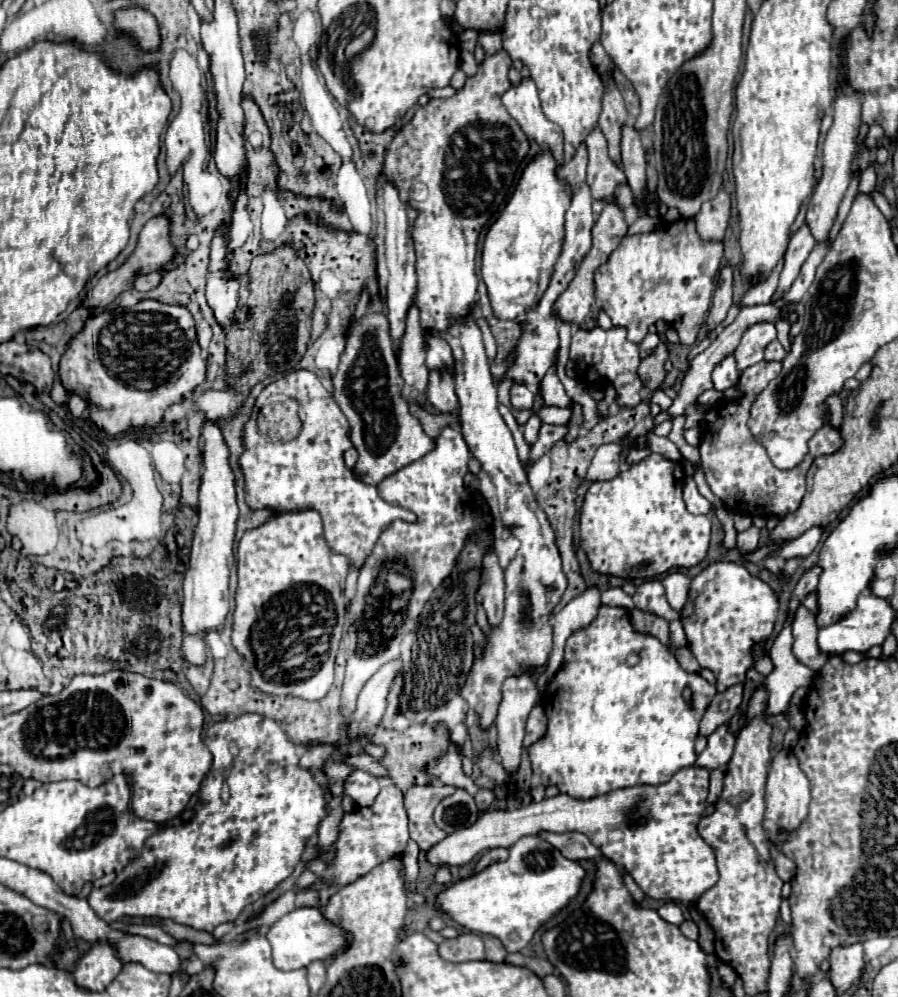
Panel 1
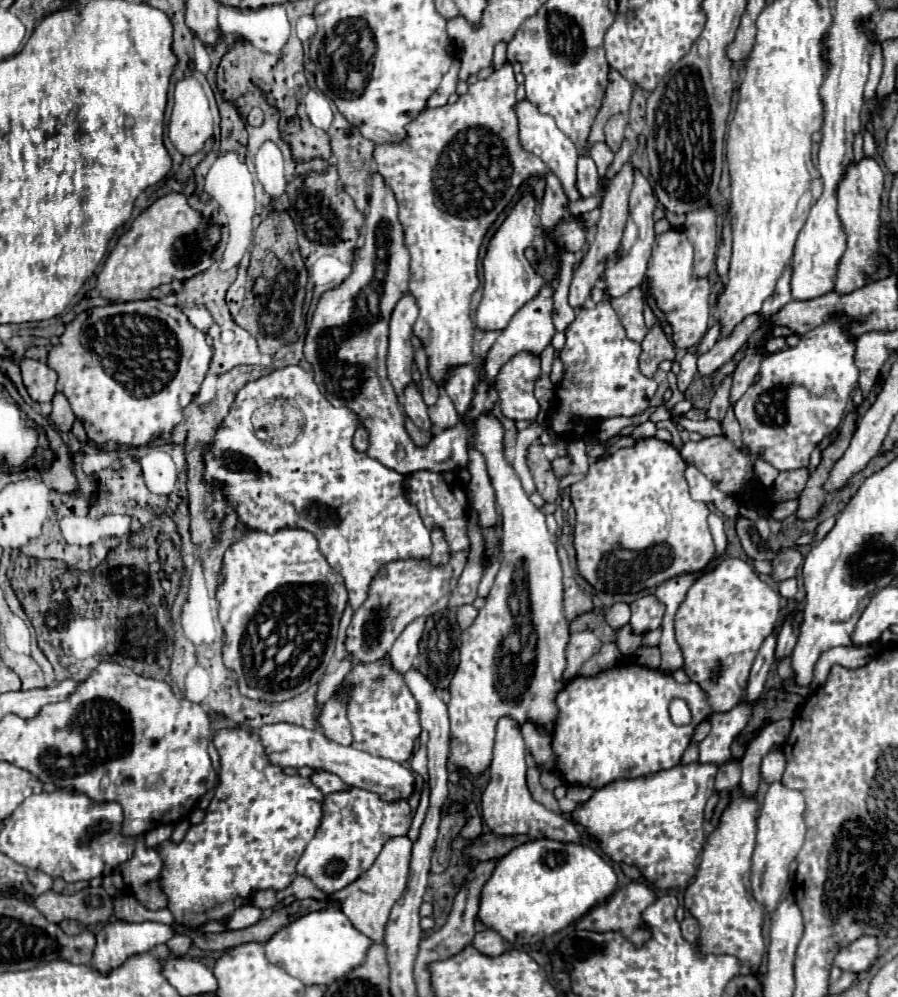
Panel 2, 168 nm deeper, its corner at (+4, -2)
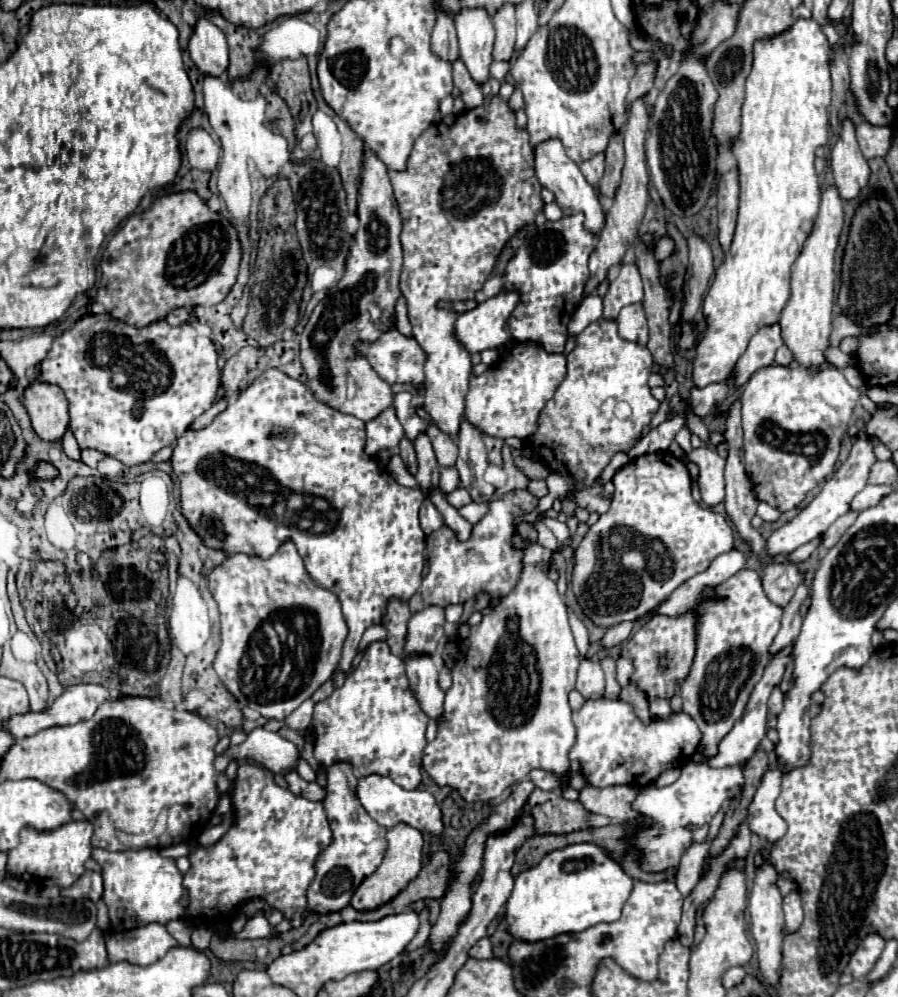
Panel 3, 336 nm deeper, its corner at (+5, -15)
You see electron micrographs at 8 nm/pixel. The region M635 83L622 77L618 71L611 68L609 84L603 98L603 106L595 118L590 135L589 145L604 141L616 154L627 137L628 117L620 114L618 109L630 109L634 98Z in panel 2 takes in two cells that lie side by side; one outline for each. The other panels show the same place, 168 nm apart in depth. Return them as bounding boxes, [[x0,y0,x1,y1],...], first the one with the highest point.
[[589,68,635,145],[603,114,629,154]]

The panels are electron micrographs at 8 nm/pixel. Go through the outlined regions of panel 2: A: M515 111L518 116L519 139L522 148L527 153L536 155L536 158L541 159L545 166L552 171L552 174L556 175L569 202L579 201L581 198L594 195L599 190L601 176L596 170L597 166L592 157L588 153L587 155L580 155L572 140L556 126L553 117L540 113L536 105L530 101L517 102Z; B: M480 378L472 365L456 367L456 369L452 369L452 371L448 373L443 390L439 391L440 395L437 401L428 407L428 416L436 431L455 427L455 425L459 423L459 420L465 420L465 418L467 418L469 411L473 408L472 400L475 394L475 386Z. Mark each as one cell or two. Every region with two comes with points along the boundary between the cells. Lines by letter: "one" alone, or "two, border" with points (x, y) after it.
A: two, border (580, 155), (576, 162), (576, 186), (581, 197)
B: two, border (443, 389), (451, 400), (459, 419)

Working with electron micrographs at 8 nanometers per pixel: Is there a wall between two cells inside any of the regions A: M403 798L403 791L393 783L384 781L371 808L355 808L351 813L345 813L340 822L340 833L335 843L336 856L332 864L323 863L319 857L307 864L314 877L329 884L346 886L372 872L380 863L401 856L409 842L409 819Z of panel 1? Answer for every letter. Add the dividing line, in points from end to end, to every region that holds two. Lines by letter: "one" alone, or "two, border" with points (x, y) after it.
A: one

